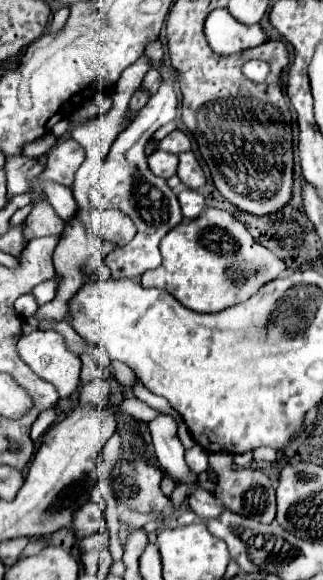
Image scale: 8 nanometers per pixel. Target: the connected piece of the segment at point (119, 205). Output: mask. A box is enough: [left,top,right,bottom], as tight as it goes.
[84,78,184,278]

